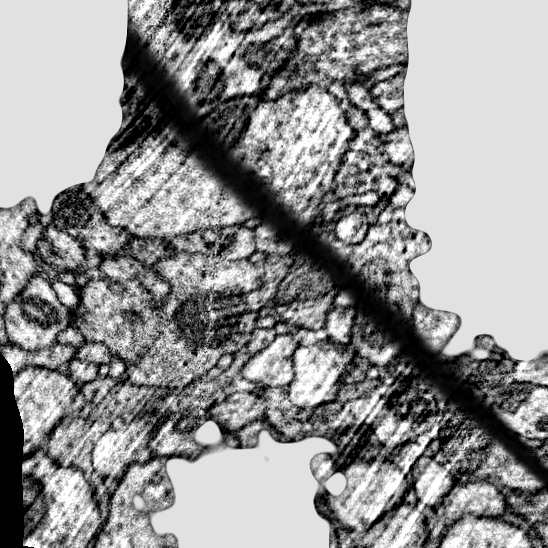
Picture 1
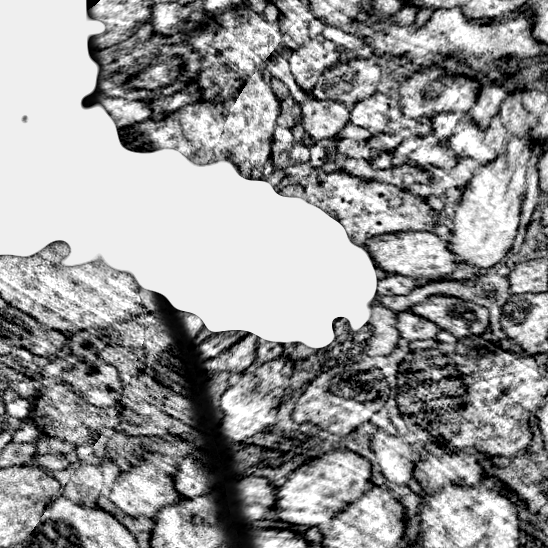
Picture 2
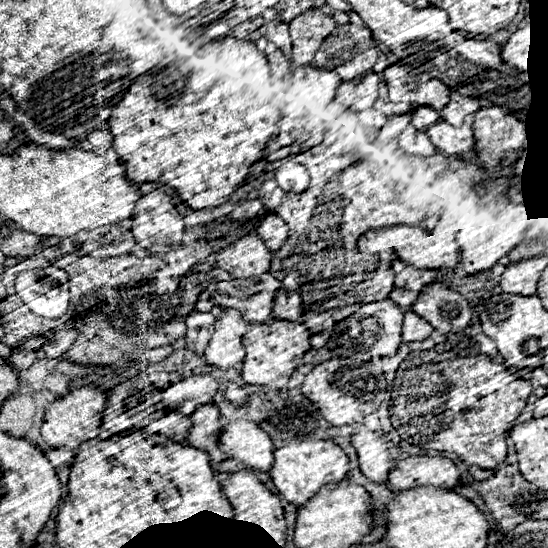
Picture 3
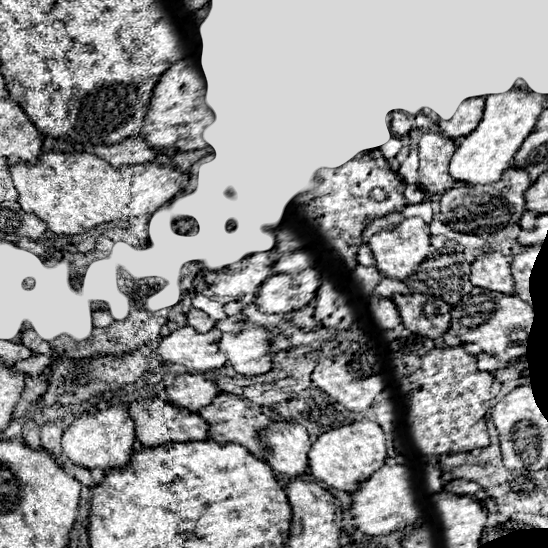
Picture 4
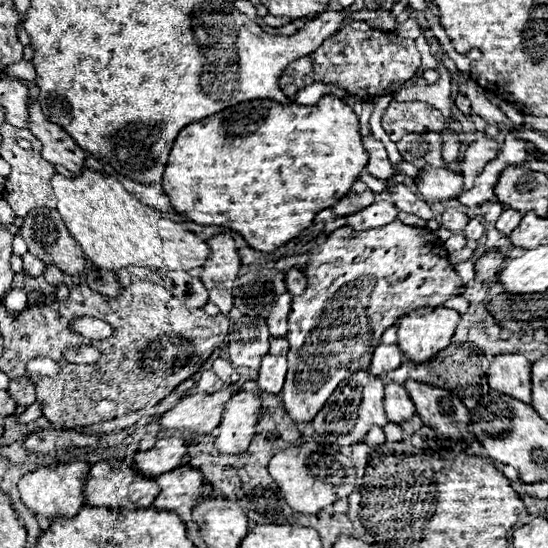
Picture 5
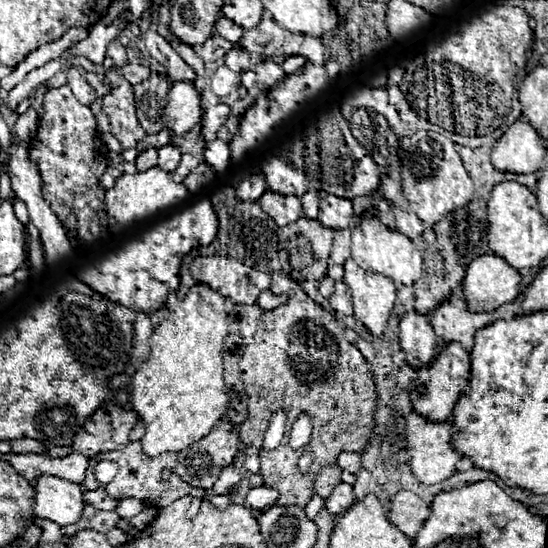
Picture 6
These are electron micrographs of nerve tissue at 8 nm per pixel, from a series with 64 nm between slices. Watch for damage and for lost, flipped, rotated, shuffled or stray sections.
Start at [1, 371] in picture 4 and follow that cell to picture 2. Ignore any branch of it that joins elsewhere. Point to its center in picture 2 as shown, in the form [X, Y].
[17, 495]

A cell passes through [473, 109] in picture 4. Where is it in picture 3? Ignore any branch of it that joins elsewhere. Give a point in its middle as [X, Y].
[453, 142]

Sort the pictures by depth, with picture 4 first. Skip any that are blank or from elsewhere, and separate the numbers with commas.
4, 5, 6, 1, 2, 3

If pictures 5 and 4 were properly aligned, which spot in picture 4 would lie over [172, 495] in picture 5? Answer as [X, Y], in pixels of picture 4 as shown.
[224, 424]

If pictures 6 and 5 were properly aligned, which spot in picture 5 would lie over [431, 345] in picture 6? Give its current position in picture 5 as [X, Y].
[158, 467]

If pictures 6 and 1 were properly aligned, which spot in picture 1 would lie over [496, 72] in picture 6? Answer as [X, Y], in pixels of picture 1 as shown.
[492, 462]

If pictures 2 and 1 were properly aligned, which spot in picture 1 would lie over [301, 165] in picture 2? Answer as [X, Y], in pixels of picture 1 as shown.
[370, 193]

